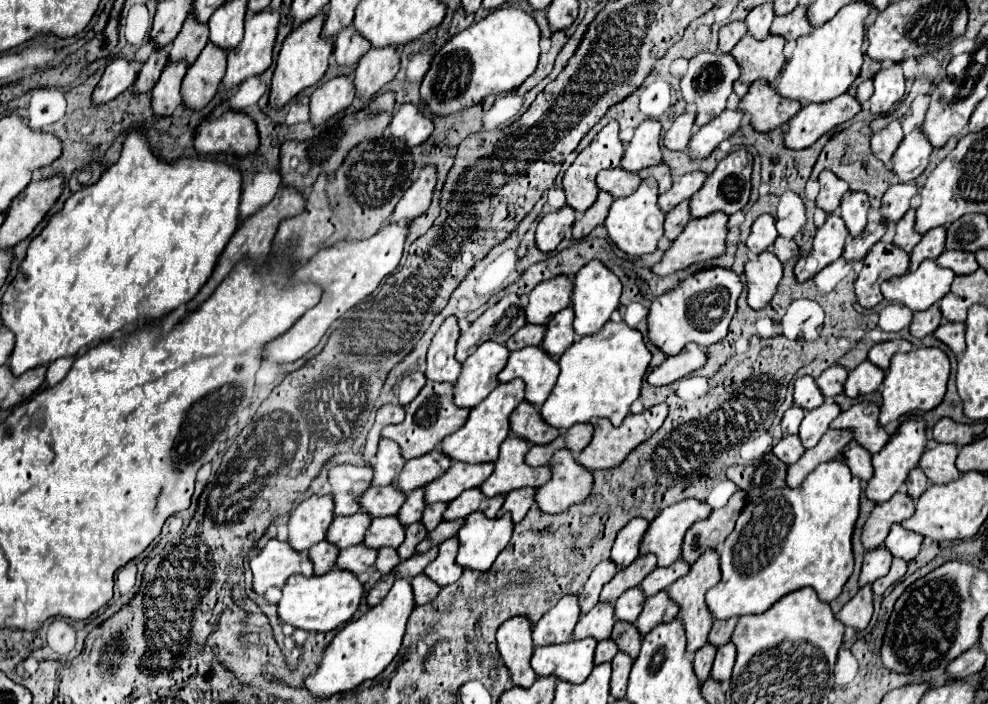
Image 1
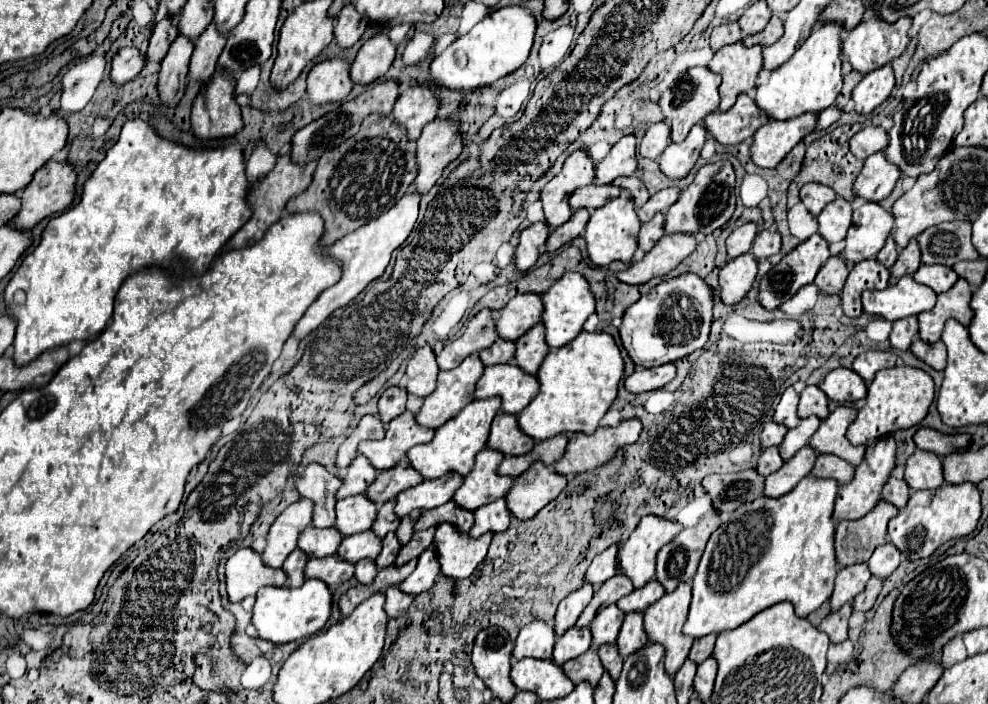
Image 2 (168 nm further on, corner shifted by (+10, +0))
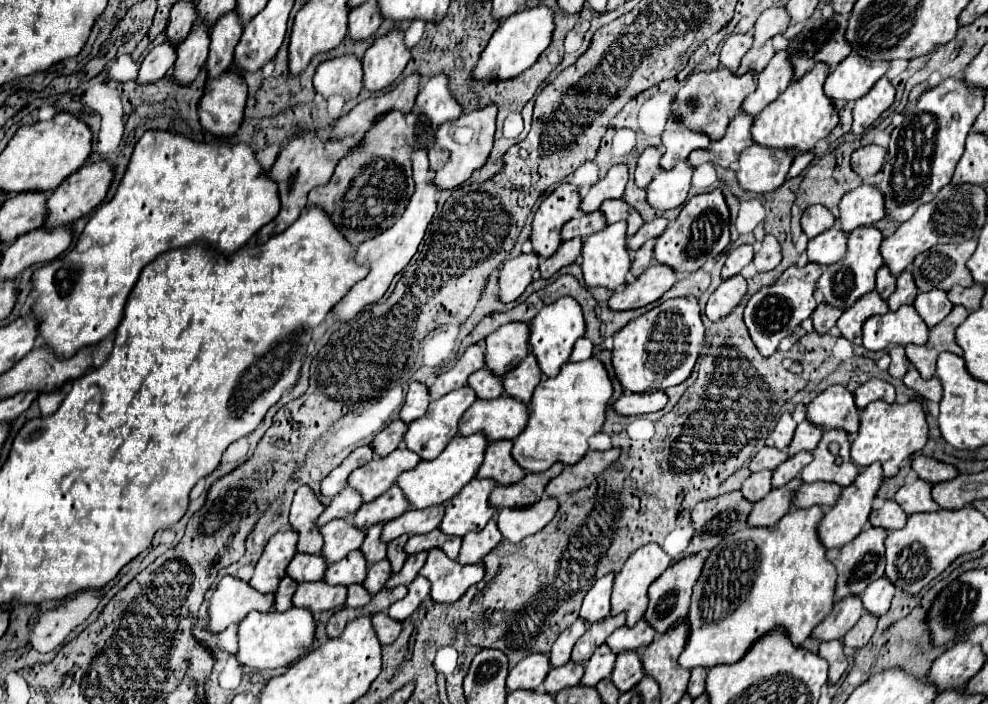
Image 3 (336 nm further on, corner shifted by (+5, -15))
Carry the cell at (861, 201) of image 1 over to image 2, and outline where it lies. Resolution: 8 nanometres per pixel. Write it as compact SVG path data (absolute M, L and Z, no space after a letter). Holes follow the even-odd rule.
M836 198L824 208L824 212L818 214L818 232L828 242L840 242L846 238L846 228L850 228L850 216L852 204L848 200Z

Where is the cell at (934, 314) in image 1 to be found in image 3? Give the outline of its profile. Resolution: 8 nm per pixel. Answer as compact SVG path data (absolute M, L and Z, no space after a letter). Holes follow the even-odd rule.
M891 347L889 357L891 357L889 375L895 379L903 379L903 375L907 373L907 367L909 367L909 361L905 357L905 349L903 347Z

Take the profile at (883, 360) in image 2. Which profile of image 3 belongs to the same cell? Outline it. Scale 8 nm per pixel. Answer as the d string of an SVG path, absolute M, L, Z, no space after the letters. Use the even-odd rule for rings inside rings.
M871 379L869 383L863 383L857 391L855 391L855 405L857 409L865 409L869 403L883 399L885 403L895 403L895 389L893 385L879 381L879 379Z

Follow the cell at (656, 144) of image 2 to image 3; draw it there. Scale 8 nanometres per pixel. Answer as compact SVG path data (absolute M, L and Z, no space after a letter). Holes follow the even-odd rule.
M649 147L641 153L639 161L637 161L637 169L635 169L635 185L645 189L653 175L659 171L659 159L661 159L661 153L655 149L655 147Z

